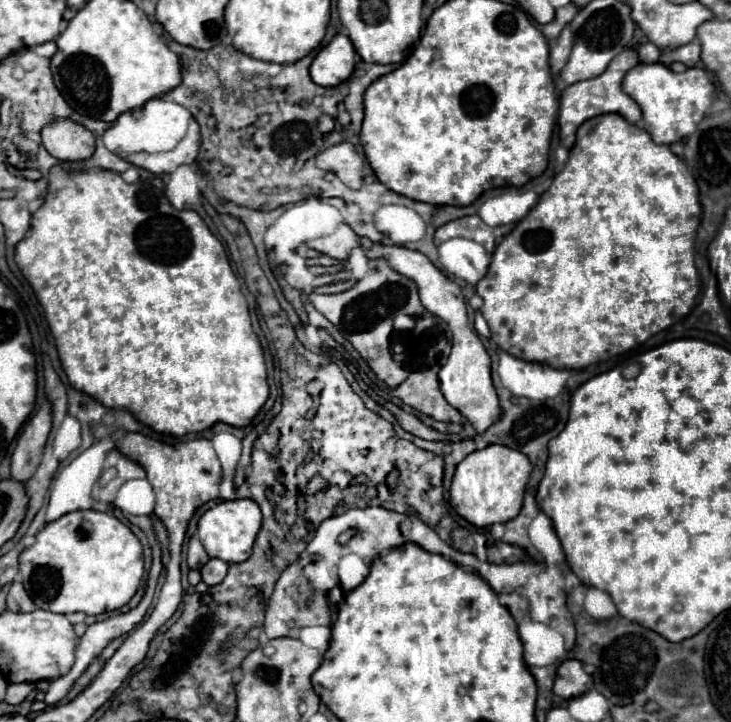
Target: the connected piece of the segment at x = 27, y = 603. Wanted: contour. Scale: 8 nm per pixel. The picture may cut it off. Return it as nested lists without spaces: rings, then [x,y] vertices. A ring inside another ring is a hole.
[[[19,581],[11,583],[9,595],[7,595],[7,609],[9,611],[35,611],[31,597],[27,595],[27,591],[23,589],[23,585]]]

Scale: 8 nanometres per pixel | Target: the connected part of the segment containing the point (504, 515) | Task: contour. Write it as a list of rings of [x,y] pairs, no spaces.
[[[487,445],[481,451],[469,453],[457,465],[449,489],[451,507],[475,527],[507,523],[521,511],[529,475],[531,475],[531,461],[527,455],[521,455],[521,451],[515,451],[505,445]]]

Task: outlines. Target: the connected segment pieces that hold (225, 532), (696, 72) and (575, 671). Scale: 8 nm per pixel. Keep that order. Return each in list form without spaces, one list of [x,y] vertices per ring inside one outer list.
[[[251,499],[219,501],[215,507],[207,509],[197,525],[197,535],[211,557],[227,563],[241,563],[251,555],[257,531],[261,529],[261,509]]]
[[[637,63],[625,73],[621,85],[641,107],[643,127],[651,133],[657,145],[671,145],[673,141],[689,137],[707,115],[707,109],[715,103],[715,85],[709,79],[709,73],[701,67],[675,73],[663,63]]]
[[[575,659],[563,661],[557,669],[557,679],[553,685],[553,693],[561,699],[573,699],[591,689],[593,681],[591,677],[583,671],[581,663]]]

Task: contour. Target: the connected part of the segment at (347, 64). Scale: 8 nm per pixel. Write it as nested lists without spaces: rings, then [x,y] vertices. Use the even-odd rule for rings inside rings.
[[[337,33],[329,45],[325,45],[309,67],[311,79],[321,87],[335,87],[349,79],[355,67],[355,49],[347,35]]]

